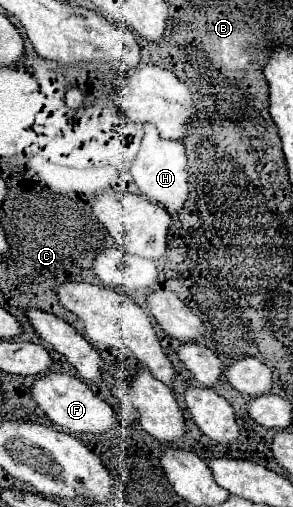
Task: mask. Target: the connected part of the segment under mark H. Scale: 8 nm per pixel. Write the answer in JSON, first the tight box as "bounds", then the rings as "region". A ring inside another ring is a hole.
{"bounds":[130,124,190,214],"region":[[[146,124],[144,142],[142,142],[140,154],[134,160],[130,174],[146,198],[164,206],[170,214],[182,212],[182,208],[188,200],[188,194],[190,194],[190,170],[188,170],[188,156],[186,156],[184,144],[172,142],[172,140],[162,140],[158,136],[158,130],[154,126]]]}

